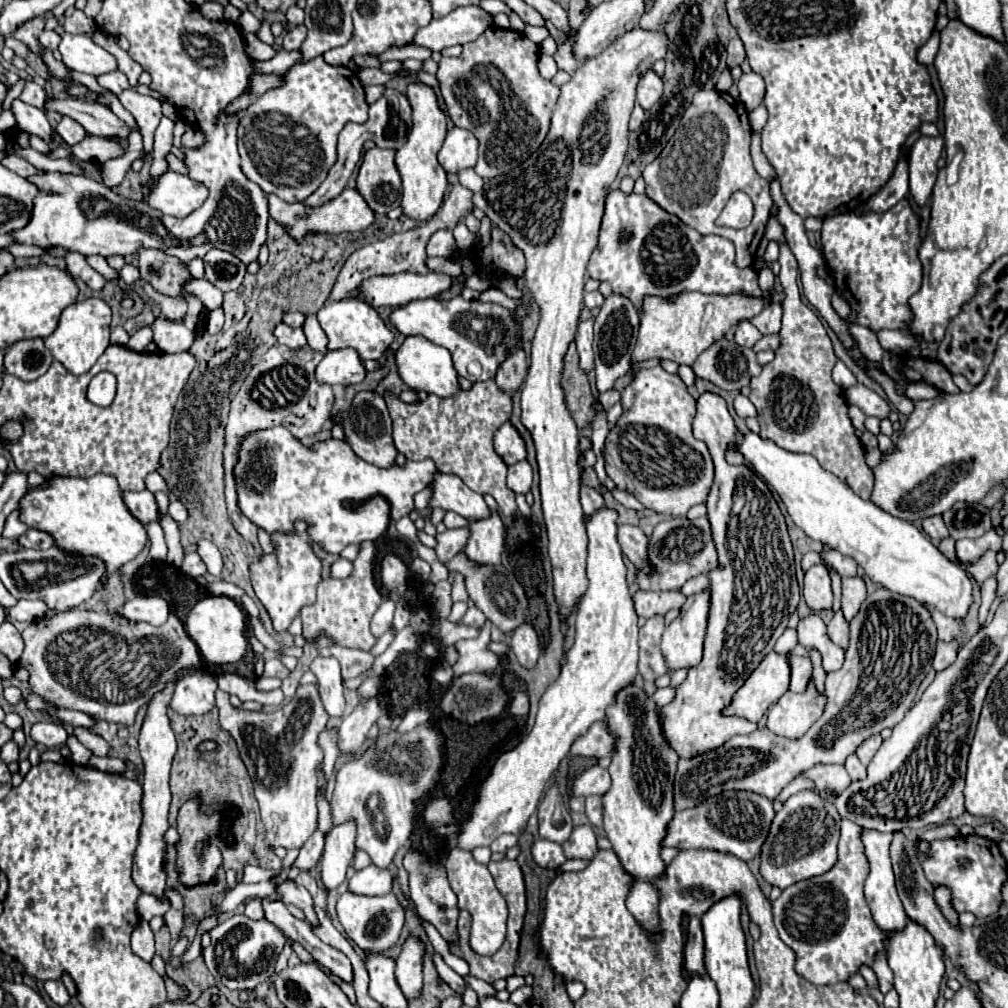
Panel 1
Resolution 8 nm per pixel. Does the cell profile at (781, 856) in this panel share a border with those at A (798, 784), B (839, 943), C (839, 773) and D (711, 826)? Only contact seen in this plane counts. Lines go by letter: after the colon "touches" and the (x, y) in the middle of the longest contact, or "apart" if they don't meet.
A: touches (797, 792)
B: touches (824, 871)
C: touches (821, 796)
D: touches (767, 834)

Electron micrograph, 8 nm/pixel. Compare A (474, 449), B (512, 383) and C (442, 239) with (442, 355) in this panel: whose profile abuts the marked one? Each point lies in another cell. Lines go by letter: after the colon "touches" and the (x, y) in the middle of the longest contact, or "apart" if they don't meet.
A: touches (445, 397)
B: apart
C: apart

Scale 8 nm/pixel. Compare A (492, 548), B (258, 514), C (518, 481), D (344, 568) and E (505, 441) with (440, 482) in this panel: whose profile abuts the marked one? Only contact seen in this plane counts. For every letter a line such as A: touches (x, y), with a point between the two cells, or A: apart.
A: touches (480, 518)
B: touches (431, 477)
C: apart
D: apart
E: apart

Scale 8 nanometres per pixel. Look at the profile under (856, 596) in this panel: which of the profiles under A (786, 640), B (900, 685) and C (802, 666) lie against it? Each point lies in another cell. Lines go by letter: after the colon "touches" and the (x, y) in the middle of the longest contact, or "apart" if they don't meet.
A: apart
B: touches (859, 608)
C: apart

